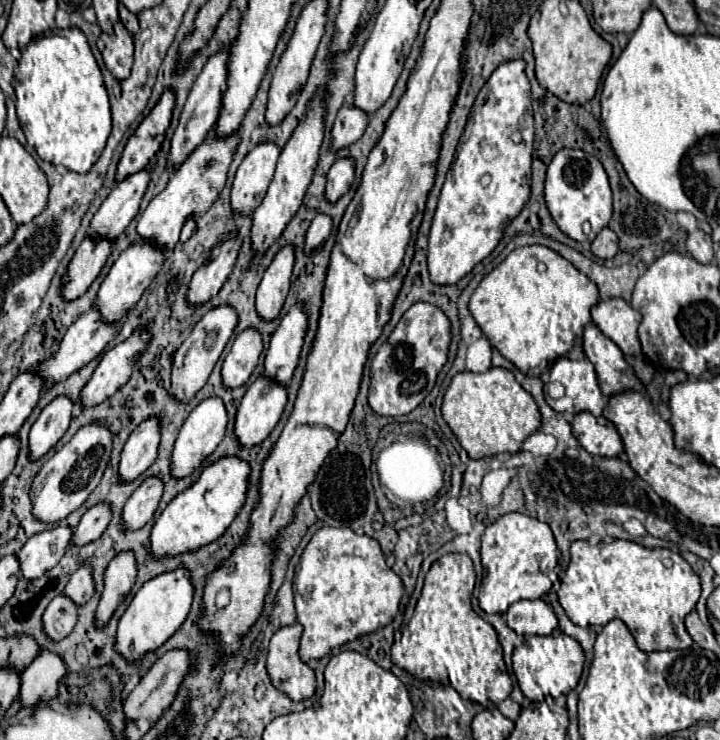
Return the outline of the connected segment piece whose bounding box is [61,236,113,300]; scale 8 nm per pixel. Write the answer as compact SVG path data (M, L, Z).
M85 236L81 246L77 248L69 268L67 268L67 282L63 286L63 298L73 300L87 292L91 282L99 276L101 268L105 266L109 254L113 250L113 240L107 238L93 238Z

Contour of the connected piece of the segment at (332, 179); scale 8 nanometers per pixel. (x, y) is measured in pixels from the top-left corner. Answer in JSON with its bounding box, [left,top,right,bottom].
[327,158,355,202]

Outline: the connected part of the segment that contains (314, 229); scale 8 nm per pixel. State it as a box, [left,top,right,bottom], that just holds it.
[307,214,333,250]

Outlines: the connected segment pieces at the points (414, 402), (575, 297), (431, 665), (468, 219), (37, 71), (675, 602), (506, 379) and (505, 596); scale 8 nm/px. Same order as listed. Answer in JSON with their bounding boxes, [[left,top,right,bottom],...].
[[369,302,451,416],[469,246,599,378],[391,554,511,708],[427,58,535,284],[13,28,111,174],[557,538,701,650],[443,368,541,458],[477,512,559,614]]

